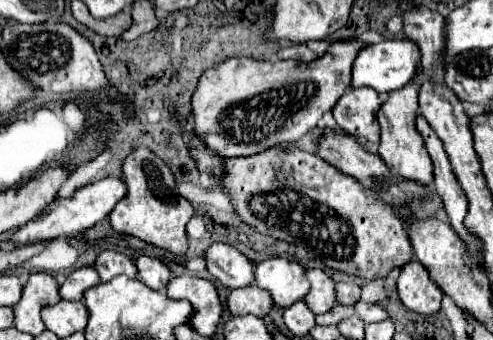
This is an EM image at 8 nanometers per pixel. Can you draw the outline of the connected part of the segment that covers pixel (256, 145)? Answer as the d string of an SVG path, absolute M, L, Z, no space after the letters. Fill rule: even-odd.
M336 40L324 56L312 62L228 58L216 64L202 74L192 96L196 134L224 158L252 156L278 144L298 142L350 88L352 62L364 46L358 40Z

